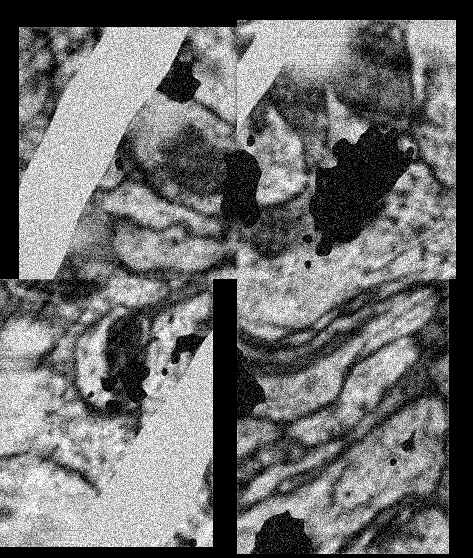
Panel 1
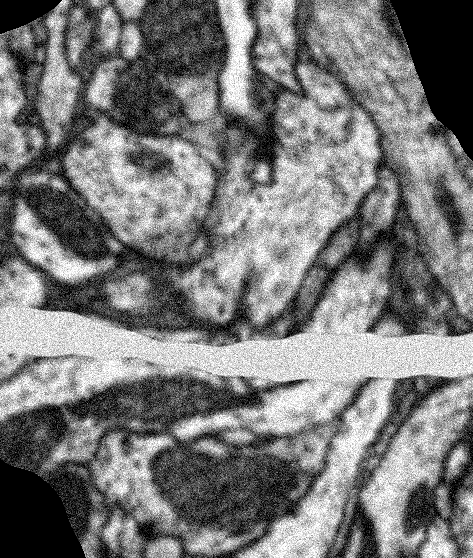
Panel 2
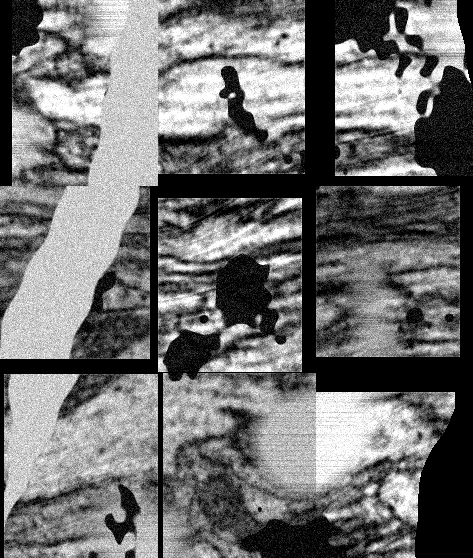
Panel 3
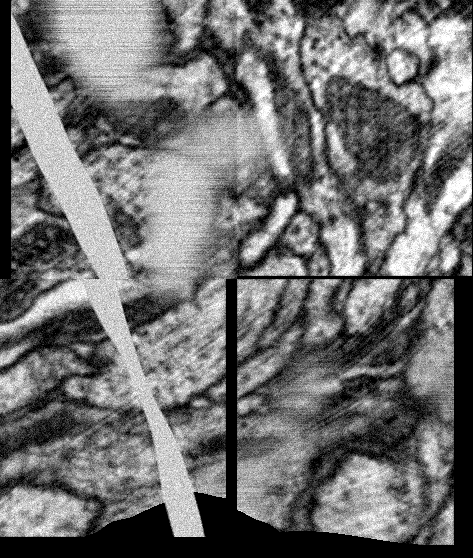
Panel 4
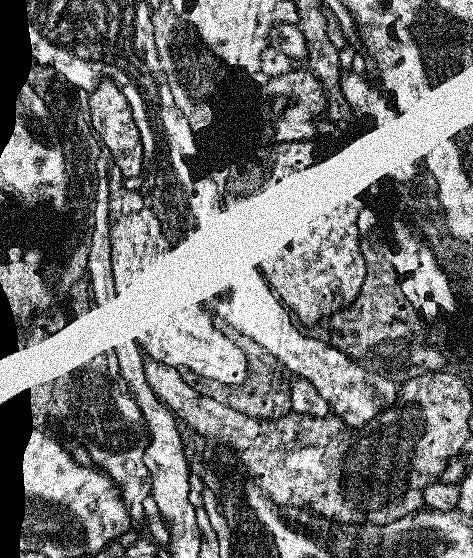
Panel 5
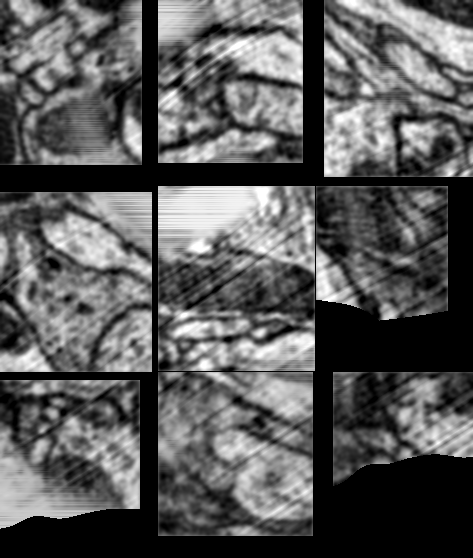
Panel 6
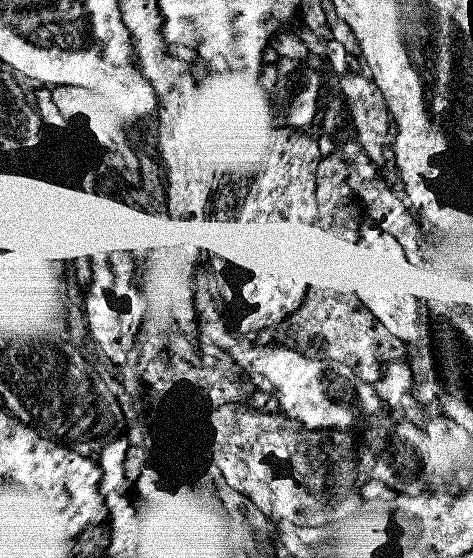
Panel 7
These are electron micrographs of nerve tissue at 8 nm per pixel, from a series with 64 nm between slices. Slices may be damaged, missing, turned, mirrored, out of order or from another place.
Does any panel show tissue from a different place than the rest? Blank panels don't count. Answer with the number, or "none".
3

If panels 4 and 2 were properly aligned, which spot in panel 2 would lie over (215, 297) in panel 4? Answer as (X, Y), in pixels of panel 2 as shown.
(292, 201)

